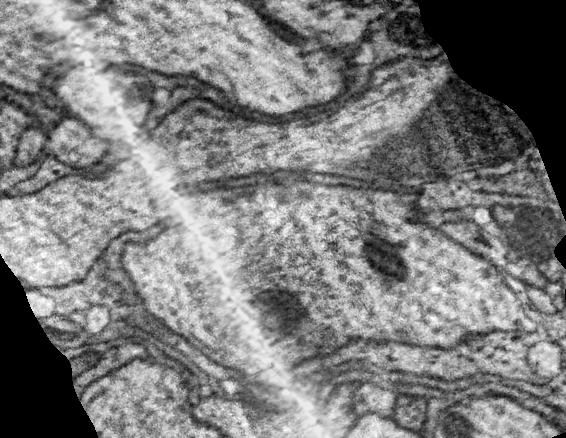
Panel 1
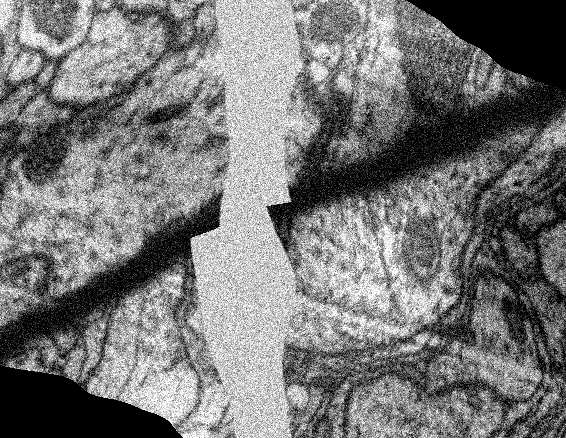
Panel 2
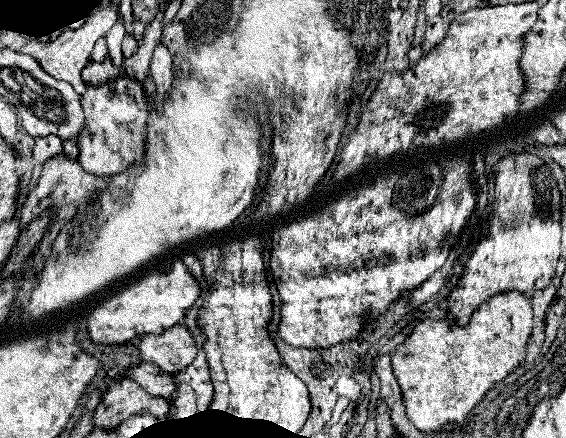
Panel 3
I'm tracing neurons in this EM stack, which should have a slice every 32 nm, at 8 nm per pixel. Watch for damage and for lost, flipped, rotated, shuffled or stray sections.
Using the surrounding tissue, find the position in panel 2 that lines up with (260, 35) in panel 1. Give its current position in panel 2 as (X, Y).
(152, 137)

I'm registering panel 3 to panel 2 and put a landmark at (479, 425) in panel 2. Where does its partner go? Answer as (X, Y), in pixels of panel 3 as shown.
(515, 330)

